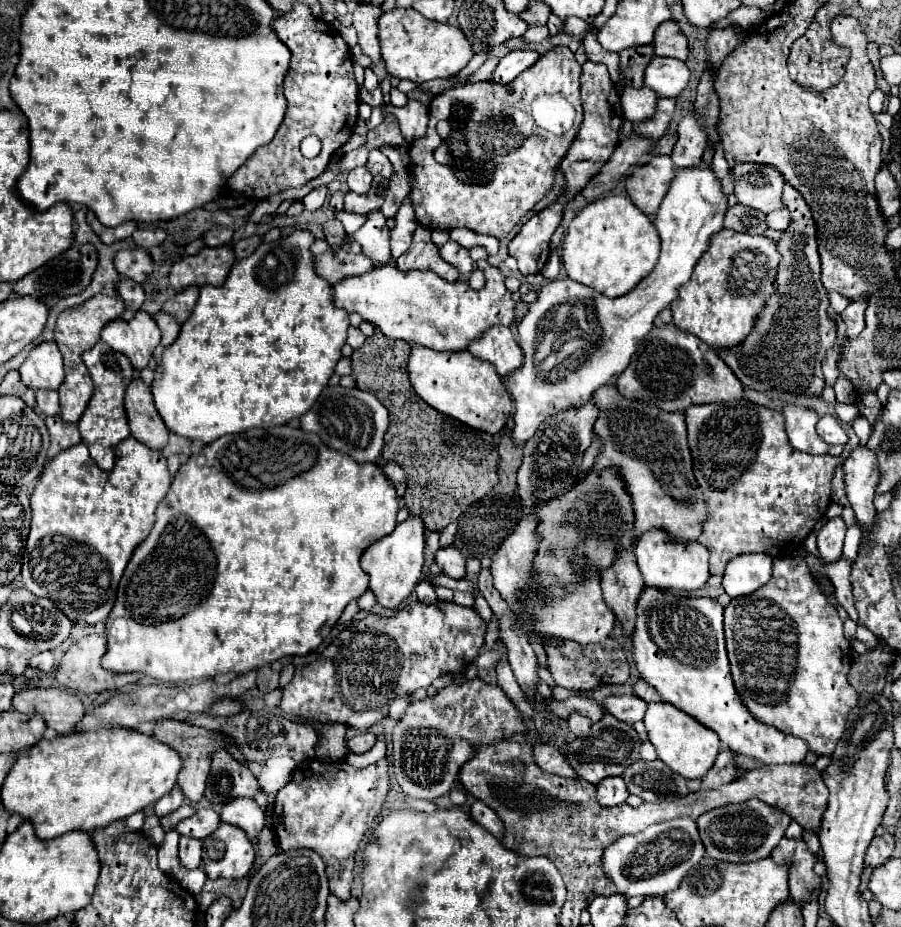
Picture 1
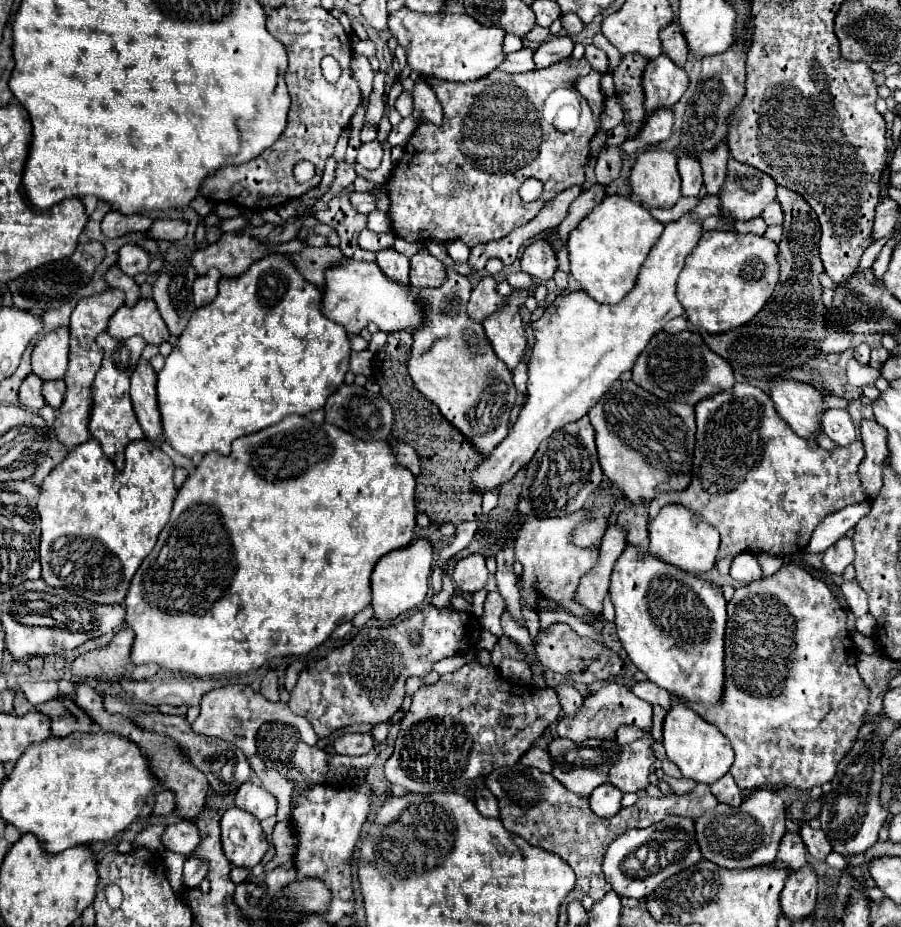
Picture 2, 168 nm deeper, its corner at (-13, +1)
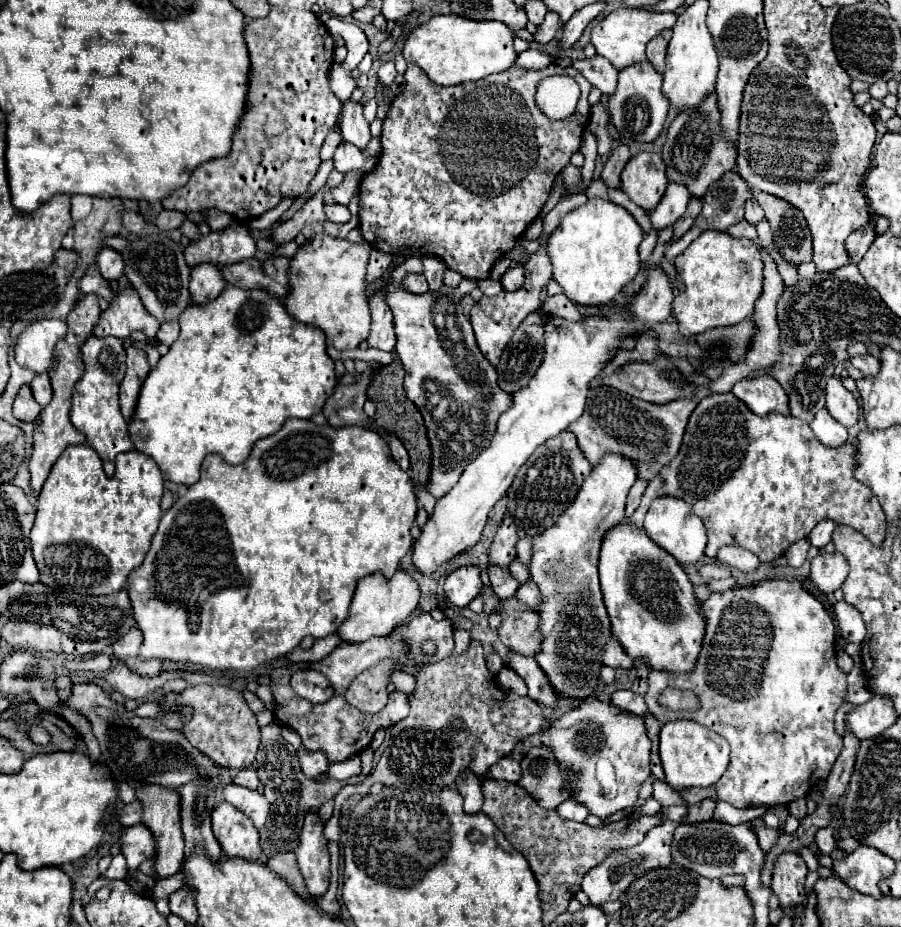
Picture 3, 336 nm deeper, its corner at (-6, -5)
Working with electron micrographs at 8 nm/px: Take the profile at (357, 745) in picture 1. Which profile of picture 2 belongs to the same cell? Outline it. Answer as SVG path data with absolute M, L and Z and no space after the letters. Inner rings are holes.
M343 734L329 742L329 746L337 754L349 754L349 756L361 756L373 748L371 734Z

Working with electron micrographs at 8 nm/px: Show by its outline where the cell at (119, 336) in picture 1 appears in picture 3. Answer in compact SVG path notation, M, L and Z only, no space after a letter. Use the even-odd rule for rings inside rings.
M120 292L118 298L110 304L108 310L102 312L98 326L94 328L94 336L106 338L128 338L132 332L144 332L148 338L154 338L160 328L160 322L146 312L138 292Z

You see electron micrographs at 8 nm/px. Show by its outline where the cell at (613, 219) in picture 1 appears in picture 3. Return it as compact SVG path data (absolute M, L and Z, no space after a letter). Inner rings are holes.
M592 198L588 204L564 216L548 240L554 280L572 302L582 306L608 304L618 298L624 286L630 284L640 272L642 262L638 246L642 240L644 232L628 210L610 200Z

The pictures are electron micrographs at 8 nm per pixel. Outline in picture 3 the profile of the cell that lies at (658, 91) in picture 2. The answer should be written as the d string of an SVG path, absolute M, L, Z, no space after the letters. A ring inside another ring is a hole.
M648 60L620 70L616 92L610 96L610 116L612 116L614 126L620 132L622 140L626 140L626 142L656 140L656 136L660 134L660 130L664 126L668 106L670 106L668 98L662 92L662 74L658 74Z

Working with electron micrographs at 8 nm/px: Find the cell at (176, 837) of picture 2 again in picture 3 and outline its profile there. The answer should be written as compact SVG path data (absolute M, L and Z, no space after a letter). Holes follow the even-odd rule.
M144 824L126 828L124 836L120 838L120 844L122 844L122 854L126 856L130 870L138 870L140 862L156 856L154 854L156 840L154 840L152 832L148 832L148 828L144 828Z

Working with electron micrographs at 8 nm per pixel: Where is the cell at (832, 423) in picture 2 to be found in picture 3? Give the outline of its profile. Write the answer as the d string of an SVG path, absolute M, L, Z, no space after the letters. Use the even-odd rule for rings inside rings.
M822 408L822 410L814 416L814 420L810 422L810 428L812 428L814 436L820 438L820 442L822 442L824 446L836 448L836 446L844 444L846 438L848 438L846 428L844 428L840 422L836 422L836 420L828 414L826 408Z

